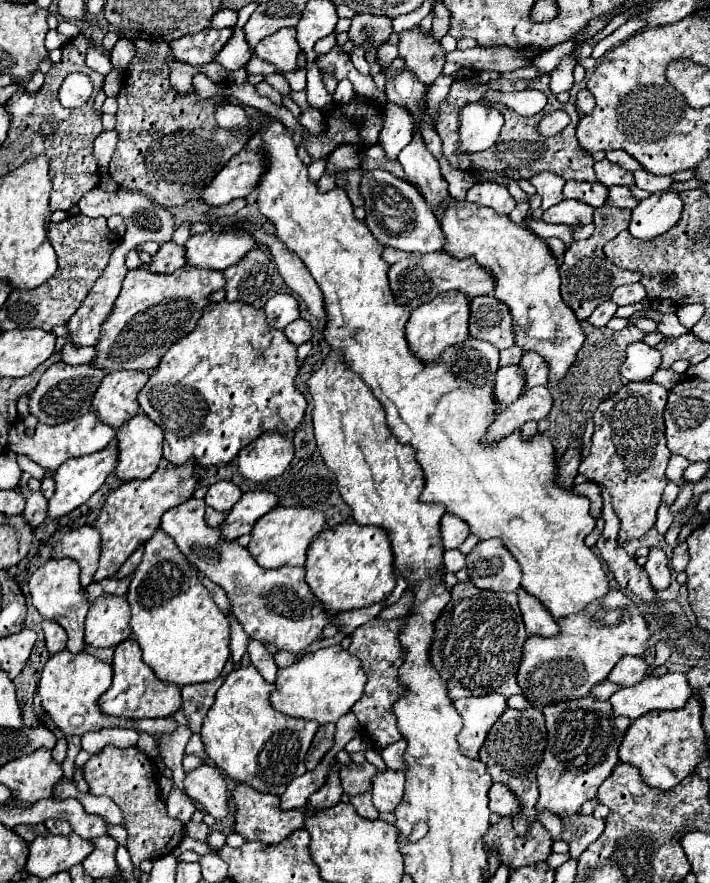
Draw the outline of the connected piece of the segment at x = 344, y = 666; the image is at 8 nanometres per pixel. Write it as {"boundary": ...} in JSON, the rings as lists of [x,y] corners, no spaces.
{"boundary":[[[340,644],[328,646],[302,656],[298,662],[286,668],[280,668],[274,682],[276,688],[270,694],[270,704],[282,714],[296,718],[312,718],[318,720],[318,724],[328,724],[336,722],[358,702],[364,684],[366,674],[360,668],[360,662],[356,662],[356,658],[350,656]]]}

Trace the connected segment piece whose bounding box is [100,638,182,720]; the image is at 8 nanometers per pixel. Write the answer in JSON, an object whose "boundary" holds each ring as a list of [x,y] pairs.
{"boundary":[[[134,638],[116,646],[112,668],[114,668],[114,682],[100,696],[100,708],[104,714],[140,720],[140,718],[166,718],[182,708],[180,688],[156,678],[152,668],[142,662],[142,650]]]}

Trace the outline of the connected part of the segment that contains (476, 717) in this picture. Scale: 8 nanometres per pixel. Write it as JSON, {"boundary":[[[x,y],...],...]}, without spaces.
{"boundary":[[[500,694],[458,698],[454,700],[454,706],[464,720],[462,732],[458,734],[460,748],[466,756],[478,758],[478,750],[484,744],[488,730],[506,710],[506,698]]]}

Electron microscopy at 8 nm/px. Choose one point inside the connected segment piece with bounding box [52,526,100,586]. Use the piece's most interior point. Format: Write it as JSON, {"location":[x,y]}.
{"location":[83,544]}

